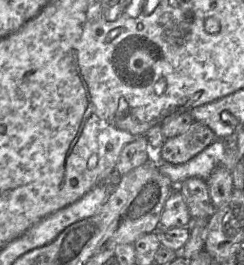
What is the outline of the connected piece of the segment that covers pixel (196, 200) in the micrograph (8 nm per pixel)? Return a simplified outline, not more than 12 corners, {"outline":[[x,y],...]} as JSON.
{"outline":[[207,181],[179,184],[192,221],[213,214]]}

